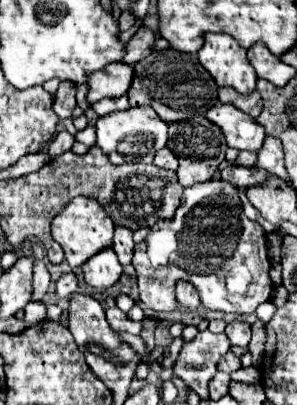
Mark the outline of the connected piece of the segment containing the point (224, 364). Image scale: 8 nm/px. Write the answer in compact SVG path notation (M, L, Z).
M227 352L221 360L219 360L219 366L217 366L217 370L221 370L221 372L235 372L235 370L239 370L241 368L241 360L233 354L233 352Z

